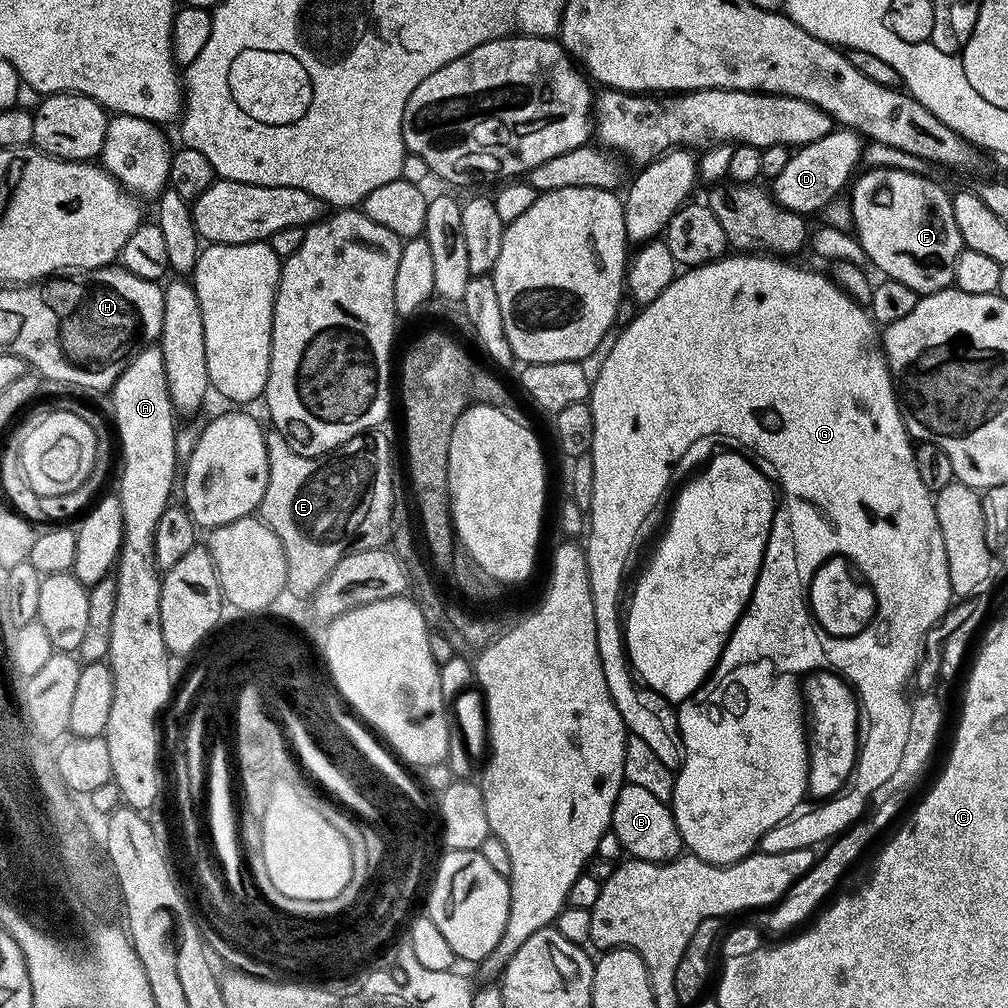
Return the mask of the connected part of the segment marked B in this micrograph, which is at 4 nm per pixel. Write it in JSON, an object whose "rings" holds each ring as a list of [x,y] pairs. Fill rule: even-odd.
{"rings":[[[625,783],[621,788],[614,802],[610,830],[618,834],[618,842],[622,842],[625,853],[638,860],[662,864],[676,859],[682,852],[680,831],[672,816],[671,807],[665,801],[654,798],[654,794],[650,794],[650,790],[643,786]]]}

